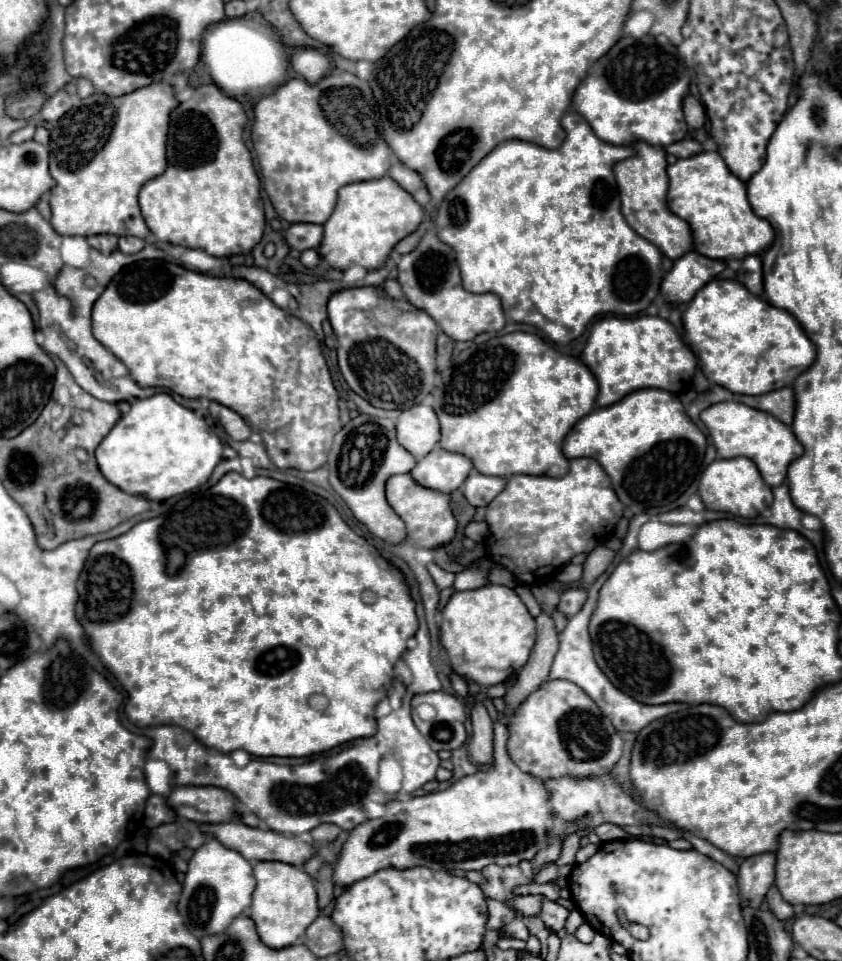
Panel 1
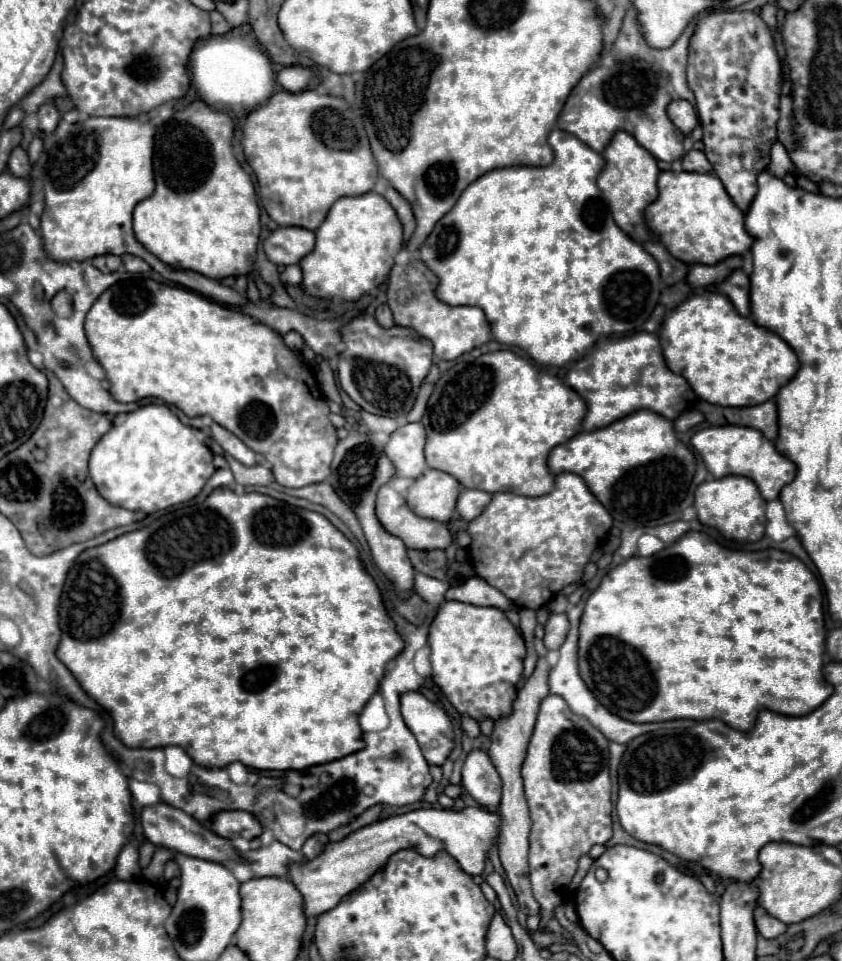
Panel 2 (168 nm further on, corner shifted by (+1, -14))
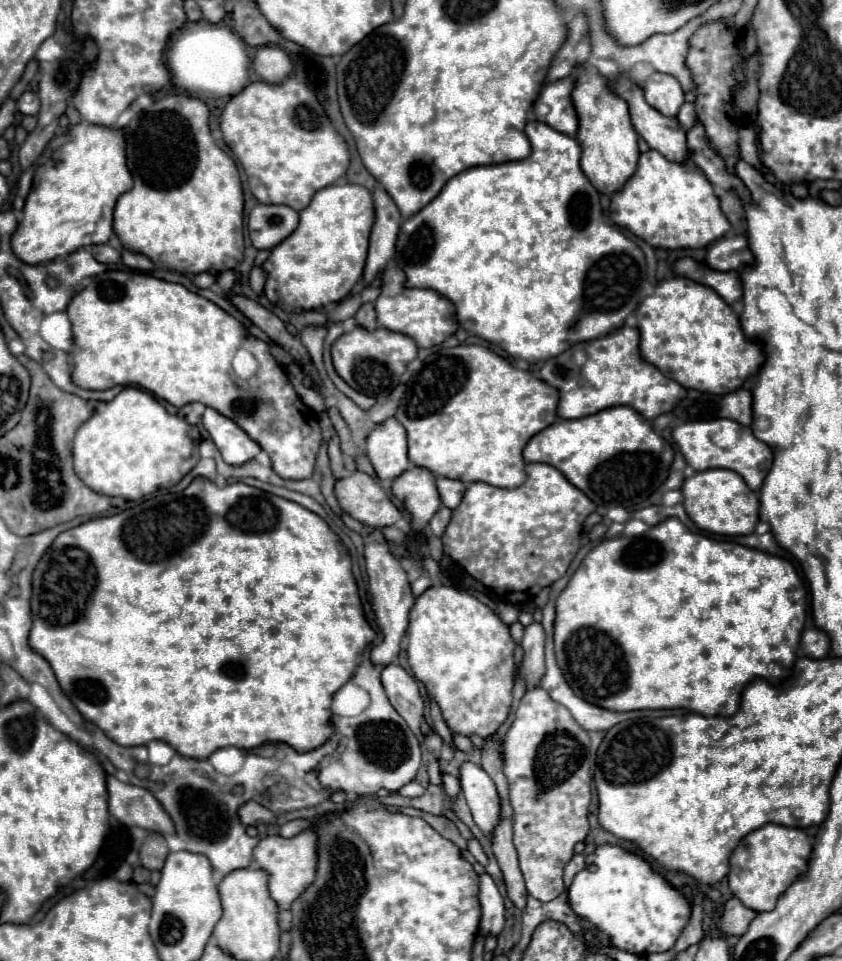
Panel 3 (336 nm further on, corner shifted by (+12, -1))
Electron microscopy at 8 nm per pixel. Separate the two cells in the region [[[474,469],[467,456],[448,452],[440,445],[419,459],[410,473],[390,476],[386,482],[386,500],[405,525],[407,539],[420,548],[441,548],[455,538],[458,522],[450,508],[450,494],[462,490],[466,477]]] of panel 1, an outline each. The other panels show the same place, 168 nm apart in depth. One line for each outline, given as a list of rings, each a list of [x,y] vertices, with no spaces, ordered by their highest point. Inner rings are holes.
[[[437,445],[417,461],[409,474],[423,488],[450,495],[454,490],[462,490],[466,477],[473,469],[474,463],[470,458],[448,452]]]
[[[409,473],[390,476],[385,486],[386,500],[405,525],[407,539],[420,548],[441,548],[455,538],[458,522],[450,508],[450,495],[423,488]]]

